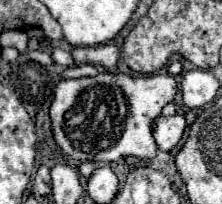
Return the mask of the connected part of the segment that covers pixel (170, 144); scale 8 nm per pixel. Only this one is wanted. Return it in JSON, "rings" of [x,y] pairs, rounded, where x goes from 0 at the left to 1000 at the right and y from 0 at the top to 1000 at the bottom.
{"rings":[[[712,569],[694,598],[694,686],[721,735],[775,735],[838,637],[829,569]]]}

